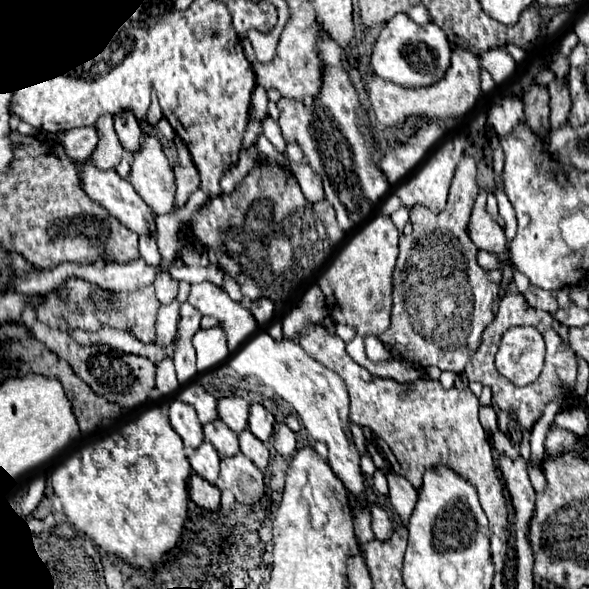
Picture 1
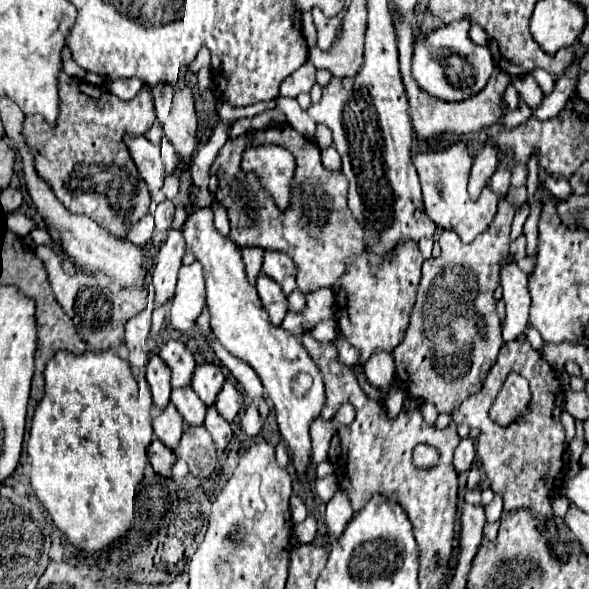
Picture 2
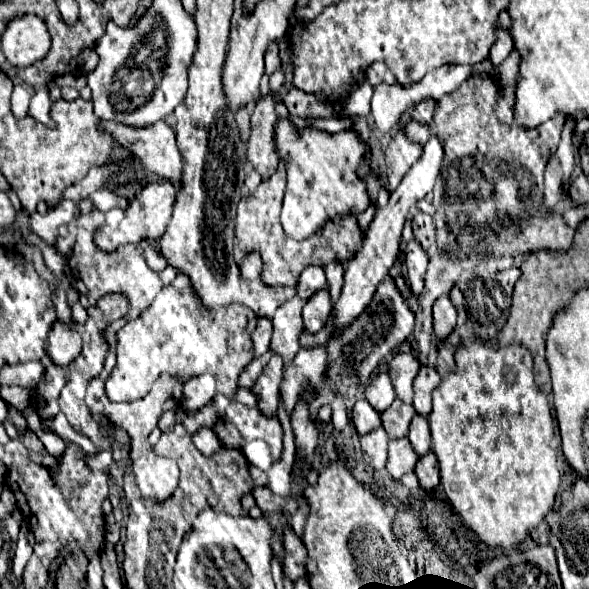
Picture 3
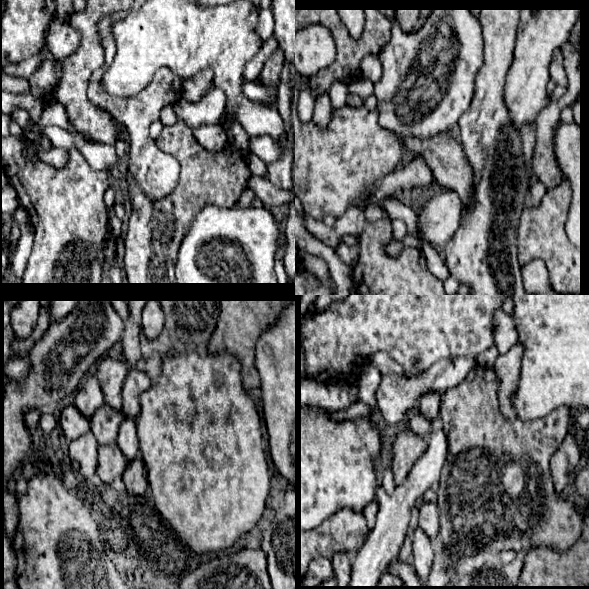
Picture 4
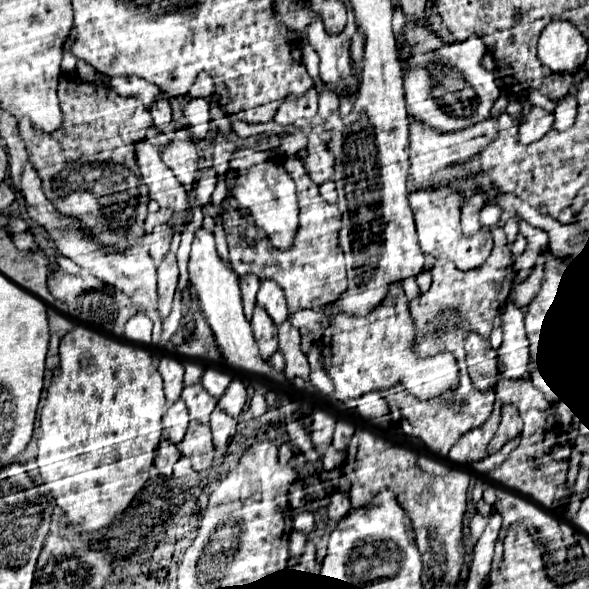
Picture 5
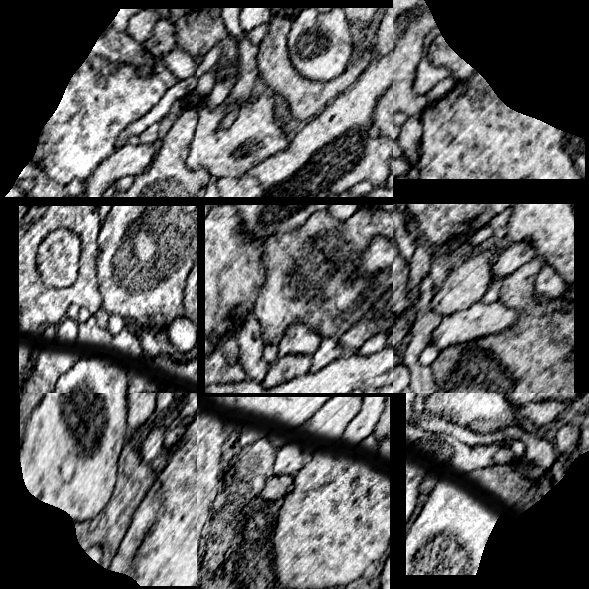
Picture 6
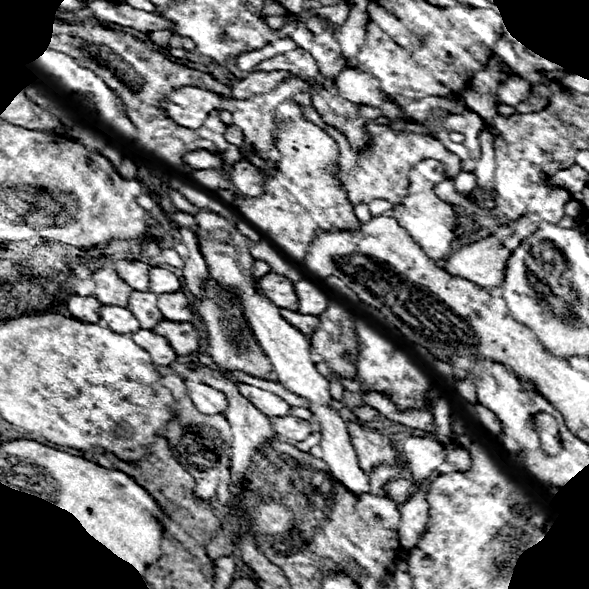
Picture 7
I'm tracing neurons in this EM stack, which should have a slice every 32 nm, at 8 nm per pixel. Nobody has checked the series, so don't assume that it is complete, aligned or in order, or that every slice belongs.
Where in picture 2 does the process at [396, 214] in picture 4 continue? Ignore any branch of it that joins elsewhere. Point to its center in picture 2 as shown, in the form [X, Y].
[501, 180]

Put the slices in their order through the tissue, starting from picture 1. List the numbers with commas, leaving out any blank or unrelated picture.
1, 6, 2, 5, 7, 3, 4

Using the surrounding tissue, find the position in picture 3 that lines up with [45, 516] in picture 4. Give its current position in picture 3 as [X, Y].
[336, 510]

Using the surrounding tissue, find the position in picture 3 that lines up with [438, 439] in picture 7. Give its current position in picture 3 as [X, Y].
[369, 101]

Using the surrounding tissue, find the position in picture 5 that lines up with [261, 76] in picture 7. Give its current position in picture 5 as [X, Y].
[480, 445]

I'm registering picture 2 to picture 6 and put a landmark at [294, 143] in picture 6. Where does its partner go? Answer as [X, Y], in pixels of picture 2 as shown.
[406, 149]

